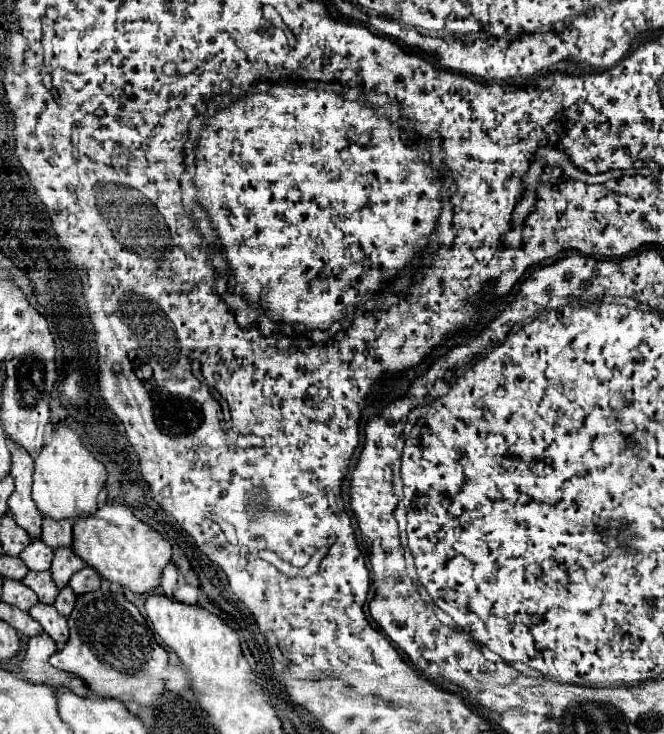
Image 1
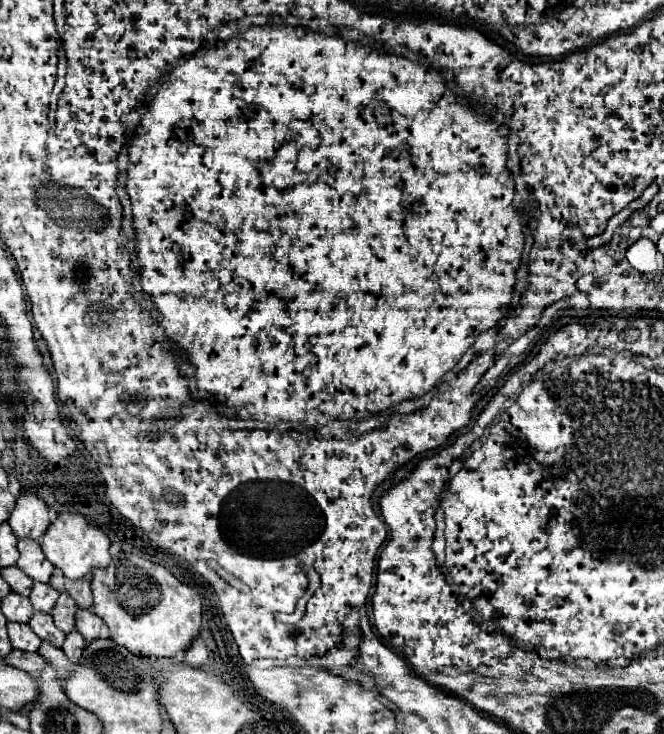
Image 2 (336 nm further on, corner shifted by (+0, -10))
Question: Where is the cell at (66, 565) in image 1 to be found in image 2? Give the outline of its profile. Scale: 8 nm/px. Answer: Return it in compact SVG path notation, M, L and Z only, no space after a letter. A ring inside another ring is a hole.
M68 592L60 594L56 608L52 610L52 616L54 616L54 624L66 634L74 628L74 612L76 612L76 602L72 600L72 596Z

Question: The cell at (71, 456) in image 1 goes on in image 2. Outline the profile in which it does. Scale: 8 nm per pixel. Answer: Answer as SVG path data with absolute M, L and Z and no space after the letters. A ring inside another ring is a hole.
M60 512L54 522L50 522L48 532L38 540L42 544L44 556L64 572L66 578L84 578L90 576L90 570L96 566L108 566L110 562L110 540L108 536L98 528L92 526L84 516L72 514L72 512Z

